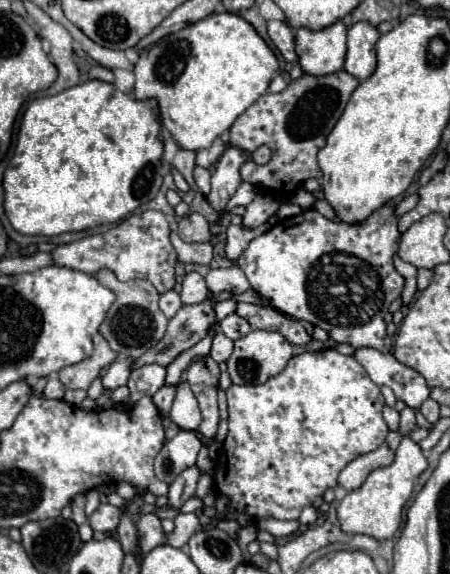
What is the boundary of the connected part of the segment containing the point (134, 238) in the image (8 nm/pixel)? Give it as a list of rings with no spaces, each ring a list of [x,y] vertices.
[[[147,210],[141,214],[131,214],[111,230],[95,236],[81,238],[77,242],[57,246],[51,254],[55,264],[67,266],[79,272],[97,274],[101,268],[107,268],[115,272],[115,276],[125,282],[133,278],[145,278],[149,280],[159,294],[171,290],[175,286],[175,264],[177,264],[177,252],[169,242],[169,224],[165,214]]]

